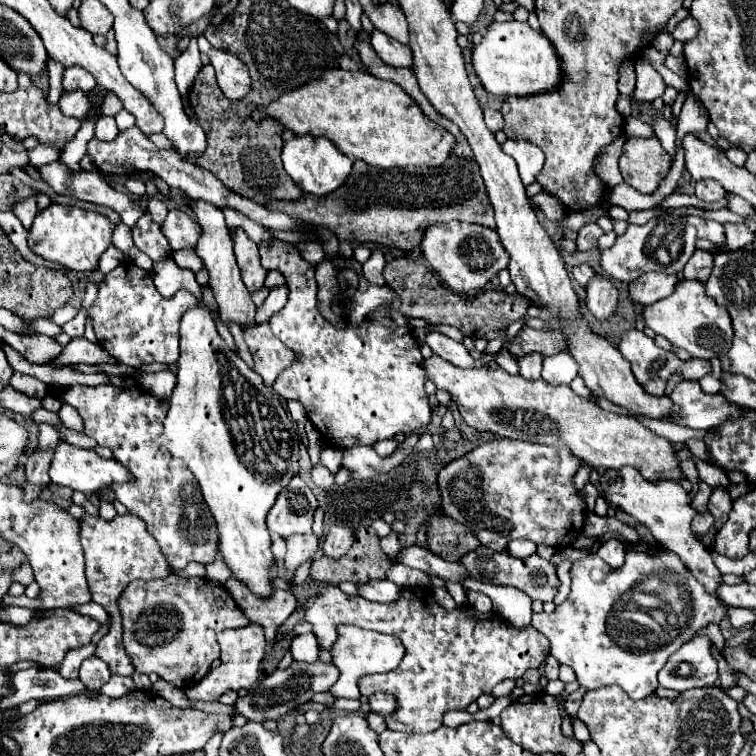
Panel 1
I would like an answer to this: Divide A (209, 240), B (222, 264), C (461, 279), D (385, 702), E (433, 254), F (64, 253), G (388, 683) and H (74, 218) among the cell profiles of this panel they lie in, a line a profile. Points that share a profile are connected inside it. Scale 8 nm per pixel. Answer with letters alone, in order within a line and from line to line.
A B
C E
D
F H
G

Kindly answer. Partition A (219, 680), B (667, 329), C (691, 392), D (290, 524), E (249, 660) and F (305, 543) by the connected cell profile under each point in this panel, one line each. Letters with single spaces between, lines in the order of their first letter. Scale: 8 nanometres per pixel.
A E
B
C
D
F

